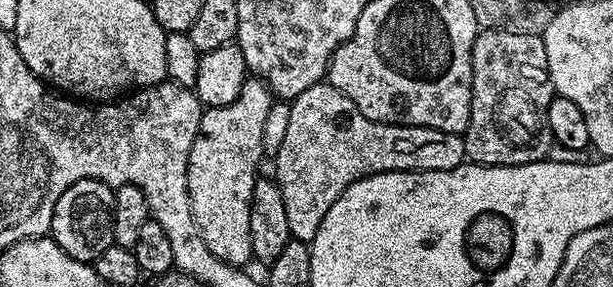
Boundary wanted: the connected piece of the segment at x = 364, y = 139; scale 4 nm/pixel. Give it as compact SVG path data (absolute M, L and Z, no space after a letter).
M323 81L304 89L290 103L288 129L284 145L273 156L272 175L284 197L291 239L310 244L316 237L316 229L320 229L320 221L324 221L324 213L332 209L336 197L357 179L389 171L456 169L465 162L462 136L427 127L377 123L364 117L340 89Z

